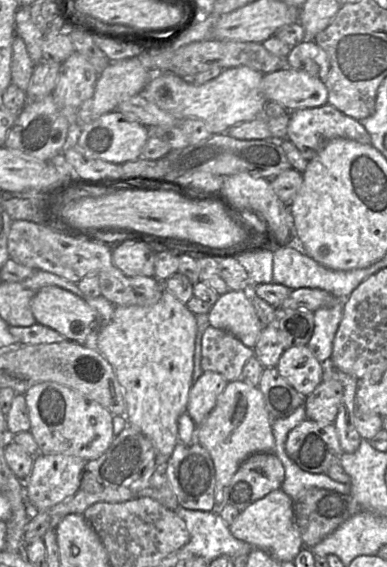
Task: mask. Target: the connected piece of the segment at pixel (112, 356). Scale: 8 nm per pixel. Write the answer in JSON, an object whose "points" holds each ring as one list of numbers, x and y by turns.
{"points":[[164,289,161,299,153,305,115,306,112,319,94,337,94,347,111,364,124,392,128,425,139,429,153,443,158,458,165,462,179,442,178,419,187,412,197,331,196,315]]}

